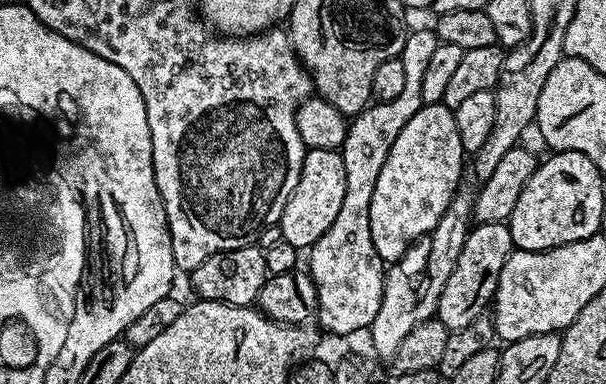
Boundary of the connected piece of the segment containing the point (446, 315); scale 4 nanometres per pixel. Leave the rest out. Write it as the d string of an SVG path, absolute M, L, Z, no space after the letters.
M476 223L469 230L466 245L462 245L462 253L458 253L458 265L454 265L454 273L450 273L450 281L446 281L436 306L435 318L446 325L448 332L470 325L474 317L489 310L496 297L498 277L502 277L502 265L506 265L513 250L507 223Z

